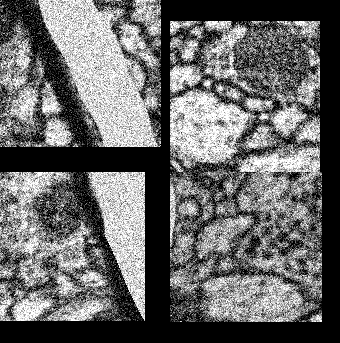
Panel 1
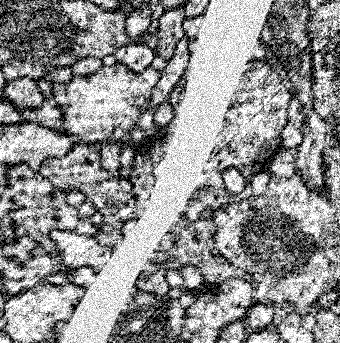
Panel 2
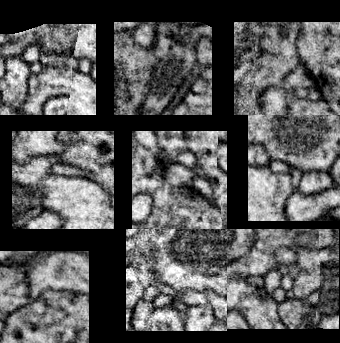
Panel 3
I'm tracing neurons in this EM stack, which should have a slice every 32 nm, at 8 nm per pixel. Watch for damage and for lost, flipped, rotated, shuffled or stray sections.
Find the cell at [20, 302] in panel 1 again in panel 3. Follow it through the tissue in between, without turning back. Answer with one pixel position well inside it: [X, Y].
[198, 319]

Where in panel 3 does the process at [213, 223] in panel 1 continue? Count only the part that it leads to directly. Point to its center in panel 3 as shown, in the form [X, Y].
[41, 139]

